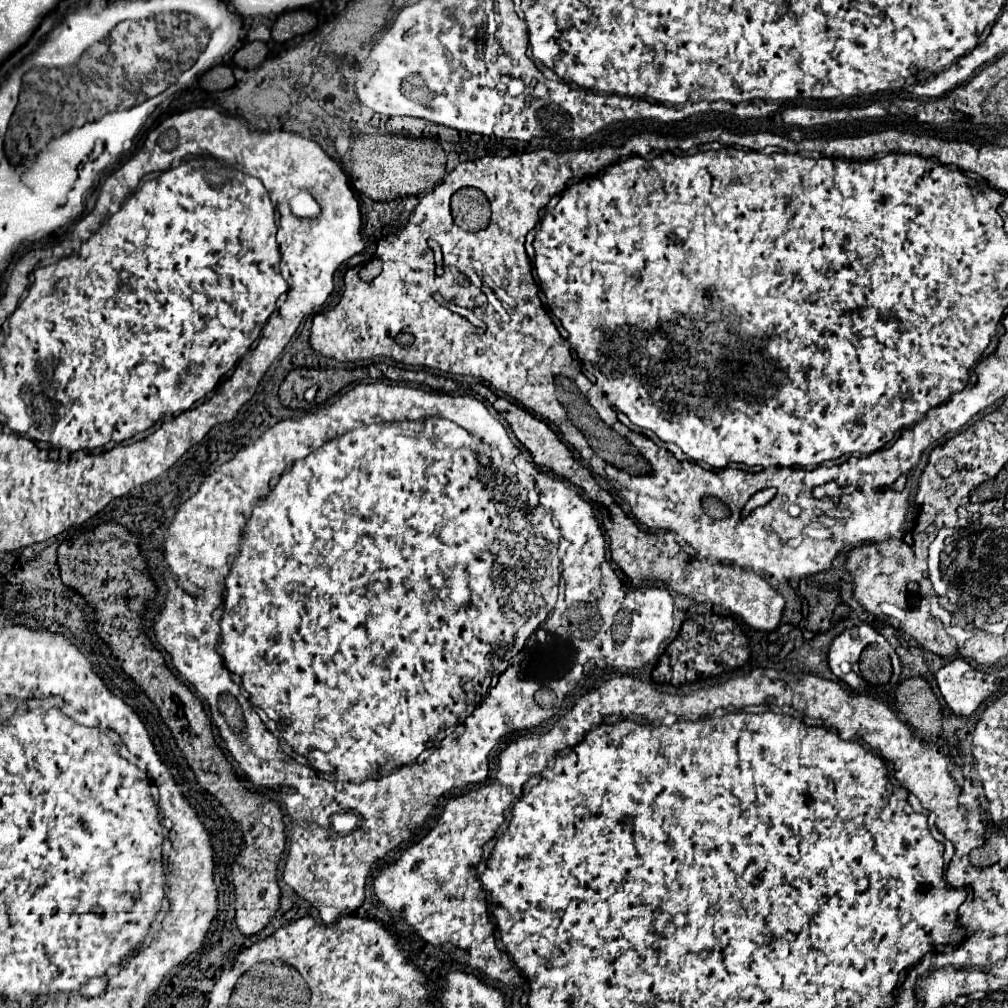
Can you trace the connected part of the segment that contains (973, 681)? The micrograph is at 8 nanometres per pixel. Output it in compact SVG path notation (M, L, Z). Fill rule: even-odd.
M961 658L943 666L935 678L947 706L959 716L971 716L987 696L993 696L1001 688L999 680L971 668Z

